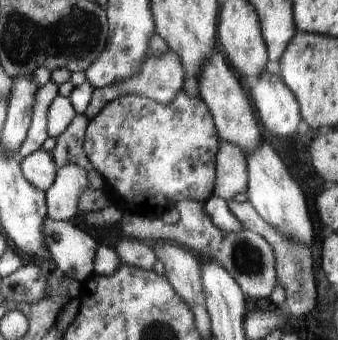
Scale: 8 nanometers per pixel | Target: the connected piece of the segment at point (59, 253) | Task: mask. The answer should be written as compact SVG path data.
M45 217L43 239L49 259L66 277L80 282L93 272L97 241L75 222L53 221Z

